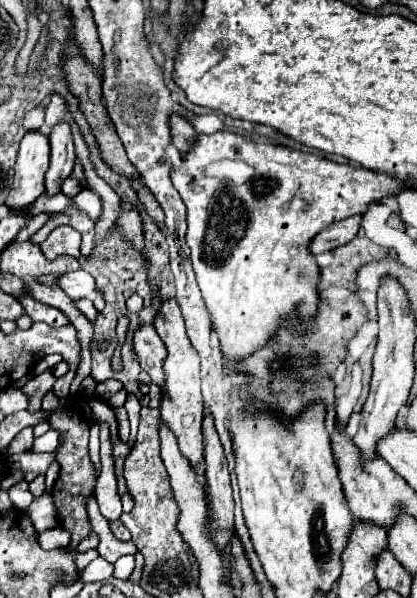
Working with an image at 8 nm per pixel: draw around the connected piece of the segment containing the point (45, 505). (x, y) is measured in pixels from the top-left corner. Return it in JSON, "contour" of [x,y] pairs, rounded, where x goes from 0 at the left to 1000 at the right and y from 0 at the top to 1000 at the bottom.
{"contour":[[[103,826],[98,833],[84,833],[74,839],[74,846],[60,853],[60,860],[70,863],[70,870],[89,890],[137,880],[137,853],[127,846],[122,826]]]}

